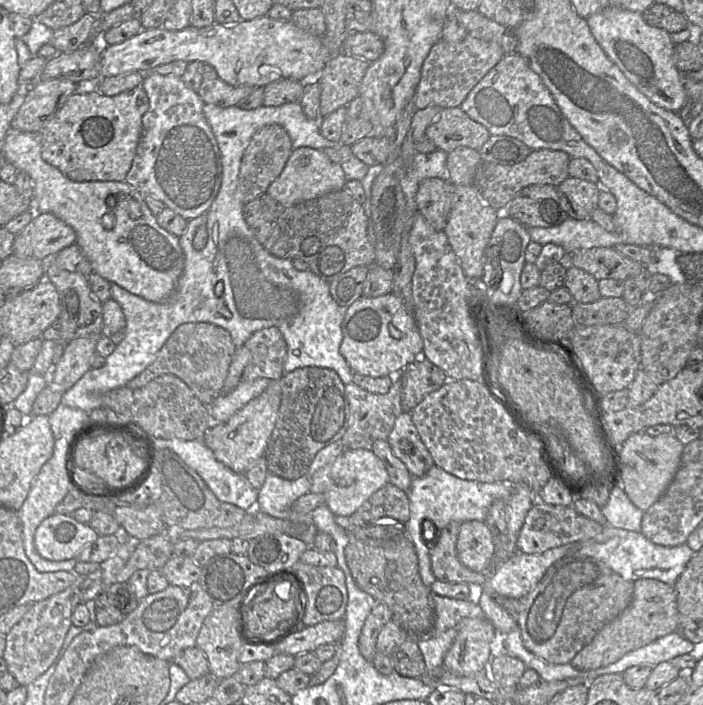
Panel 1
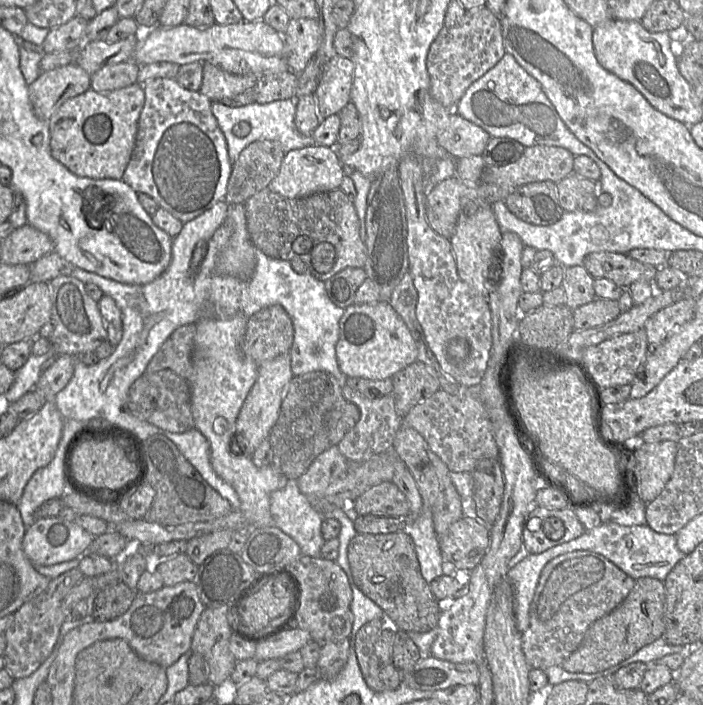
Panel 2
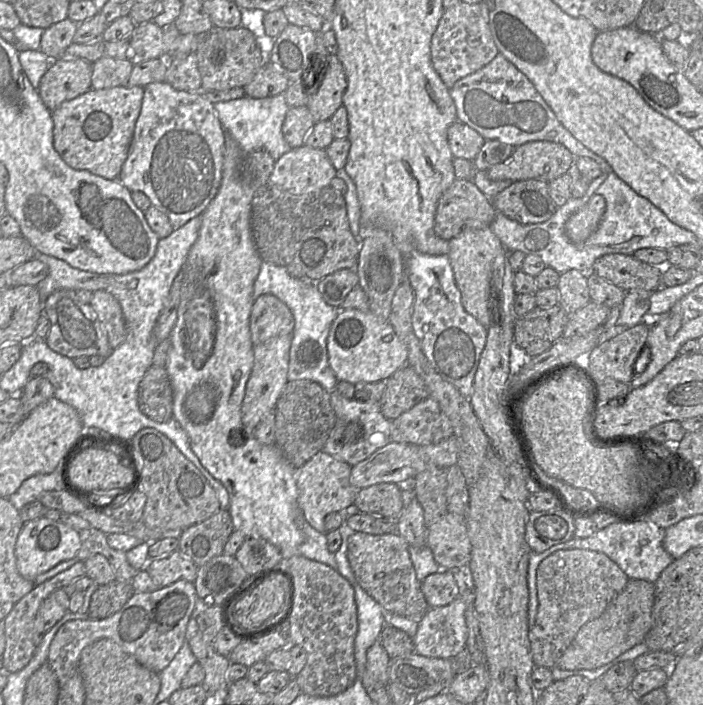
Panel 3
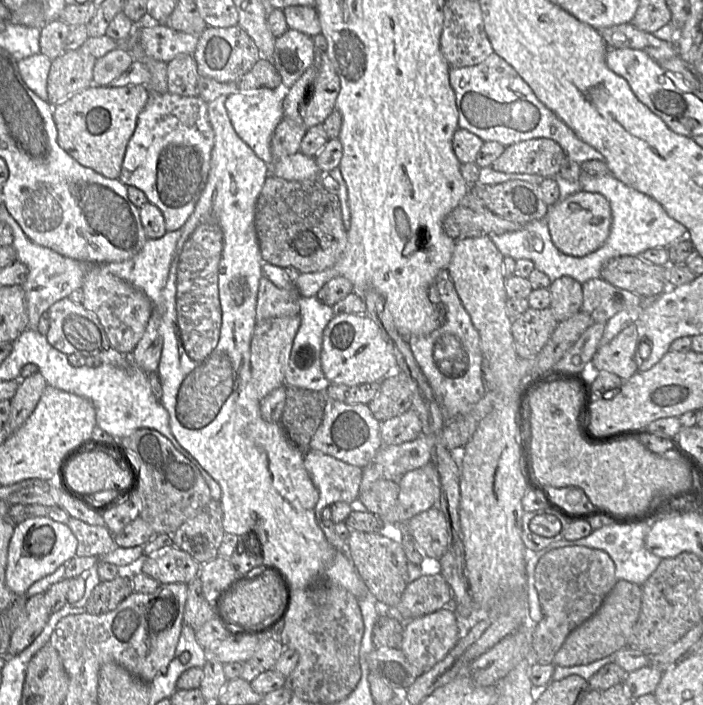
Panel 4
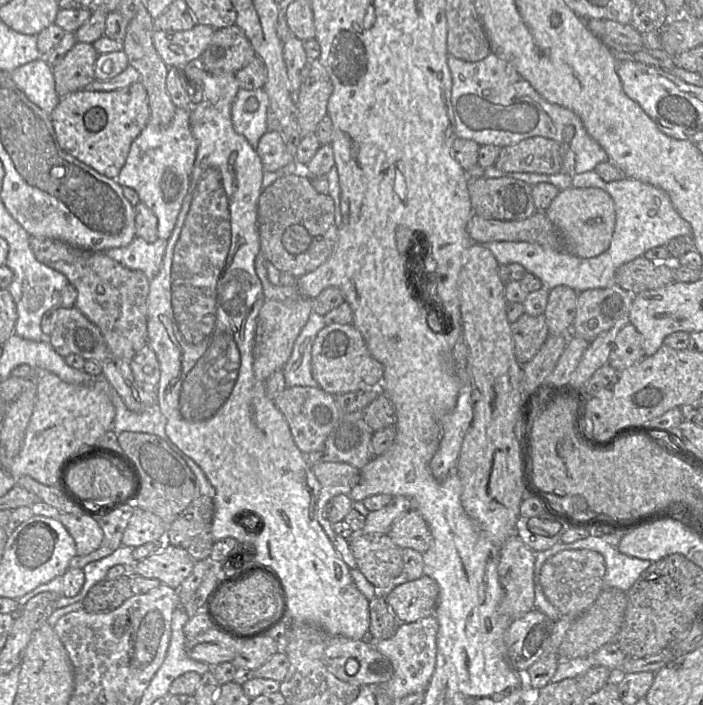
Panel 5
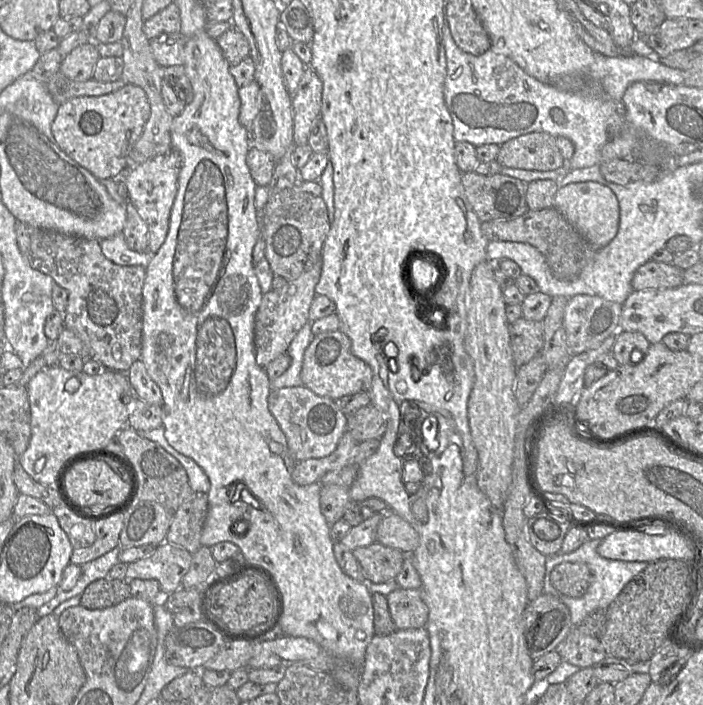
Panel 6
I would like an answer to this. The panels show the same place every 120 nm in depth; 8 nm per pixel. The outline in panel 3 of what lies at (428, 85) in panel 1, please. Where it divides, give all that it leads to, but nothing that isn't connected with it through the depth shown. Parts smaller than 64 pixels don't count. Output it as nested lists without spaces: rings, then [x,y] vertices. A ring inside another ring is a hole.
[[[484,2],[458,4],[444,11],[431,39],[431,62],[450,89],[464,78],[490,63],[499,53],[489,27],[489,12]]]

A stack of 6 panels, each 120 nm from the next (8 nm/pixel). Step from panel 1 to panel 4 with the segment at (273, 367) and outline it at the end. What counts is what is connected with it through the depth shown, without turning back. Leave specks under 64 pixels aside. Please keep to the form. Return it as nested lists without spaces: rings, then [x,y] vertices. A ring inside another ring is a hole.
[[[262,275],[256,305],[256,322],[299,315],[300,297],[295,285],[288,289],[282,289]]]

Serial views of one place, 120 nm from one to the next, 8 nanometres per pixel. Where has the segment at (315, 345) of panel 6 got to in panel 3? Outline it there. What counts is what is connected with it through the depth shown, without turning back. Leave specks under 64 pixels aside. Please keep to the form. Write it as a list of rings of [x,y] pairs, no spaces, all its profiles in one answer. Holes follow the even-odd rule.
[[[341,310],[333,321],[327,338],[328,361],[338,381],[350,383],[386,381],[407,364],[408,349],[387,320],[379,319],[371,311]]]

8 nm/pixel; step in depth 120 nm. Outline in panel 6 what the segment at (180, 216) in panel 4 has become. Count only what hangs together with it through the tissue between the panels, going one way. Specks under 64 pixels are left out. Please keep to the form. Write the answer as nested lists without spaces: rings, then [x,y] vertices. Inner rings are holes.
[[[173,149],[132,169],[127,169],[120,177],[123,178],[126,185],[128,200],[136,207],[139,215],[148,226],[149,245],[147,251],[151,253],[156,253],[166,239],[170,214],[177,195],[181,164],[180,154]]]

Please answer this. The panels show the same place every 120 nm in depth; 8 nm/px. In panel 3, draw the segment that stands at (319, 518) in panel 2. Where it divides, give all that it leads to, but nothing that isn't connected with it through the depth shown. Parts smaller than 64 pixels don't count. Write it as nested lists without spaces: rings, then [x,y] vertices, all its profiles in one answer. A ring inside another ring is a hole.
[[[302,511],[301,515],[298,516],[298,526],[303,533],[303,542],[299,547],[299,555],[337,569],[335,553],[330,552],[327,546],[326,533],[314,529],[305,520]]]

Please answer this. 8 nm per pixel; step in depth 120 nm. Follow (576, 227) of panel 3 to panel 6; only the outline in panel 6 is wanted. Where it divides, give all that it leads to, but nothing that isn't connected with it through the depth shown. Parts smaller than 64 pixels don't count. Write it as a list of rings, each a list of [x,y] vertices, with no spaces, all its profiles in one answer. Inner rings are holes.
[[[575,182],[560,186],[554,196],[552,207],[563,214],[593,249],[605,247],[618,232],[620,220],[618,200],[611,189],[597,182]]]

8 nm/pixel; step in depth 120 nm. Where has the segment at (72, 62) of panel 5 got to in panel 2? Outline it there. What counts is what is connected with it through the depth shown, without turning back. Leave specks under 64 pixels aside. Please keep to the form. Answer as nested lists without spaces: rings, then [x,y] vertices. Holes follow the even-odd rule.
[[[76,63],[41,71],[37,79],[28,86],[35,115],[41,120],[49,121],[67,99],[91,88],[90,76]]]

